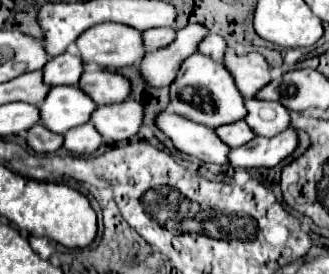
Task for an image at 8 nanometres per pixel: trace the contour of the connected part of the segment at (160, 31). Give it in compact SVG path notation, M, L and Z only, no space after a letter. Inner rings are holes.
M149 28L149 30L141 32L141 38L143 38L143 44L147 50L157 50L157 48L163 48L173 42L175 30L173 28Z

